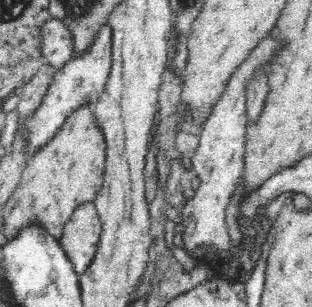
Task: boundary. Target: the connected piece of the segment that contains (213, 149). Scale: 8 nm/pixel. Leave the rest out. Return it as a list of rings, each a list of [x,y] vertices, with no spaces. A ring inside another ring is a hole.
[[[267,36],[257,44],[241,67],[230,77],[224,94],[213,106],[211,115],[202,124],[200,135],[197,136],[198,146],[194,148],[190,156],[191,164],[197,174],[194,196],[190,200],[182,201],[182,206],[178,206],[177,209],[182,218],[181,223],[184,225],[183,249],[196,261],[204,258],[206,254],[226,250],[231,244],[228,226],[226,226],[226,208],[230,204],[230,198],[236,192],[236,182],[244,166],[244,136],[247,118],[244,84],[246,84],[246,78],[253,73],[252,68],[256,66],[256,62],[260,60],[268,62],[270,52],[274,50],[276,50],[276,44]]]

